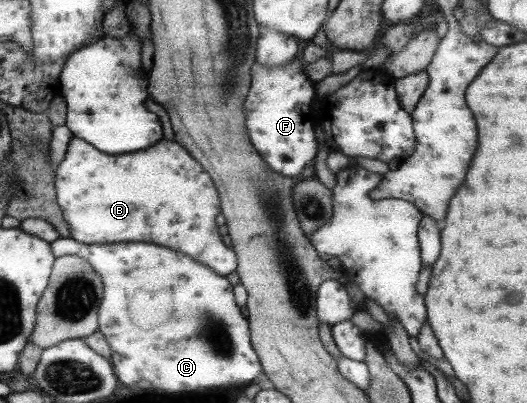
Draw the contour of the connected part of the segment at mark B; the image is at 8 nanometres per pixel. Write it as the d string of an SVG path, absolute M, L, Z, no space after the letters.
M73 137L65 159L56 168L58 204L69 223L71 237L87 245L143 241L179 249L195 261L210 266L215 273L227 277L238 267L233 247L229 249L219 235L215 217L221 213L219 192L211 176L199 165L186 148L169 139L158 141L150 148L128 154L109 155L81 138Z

